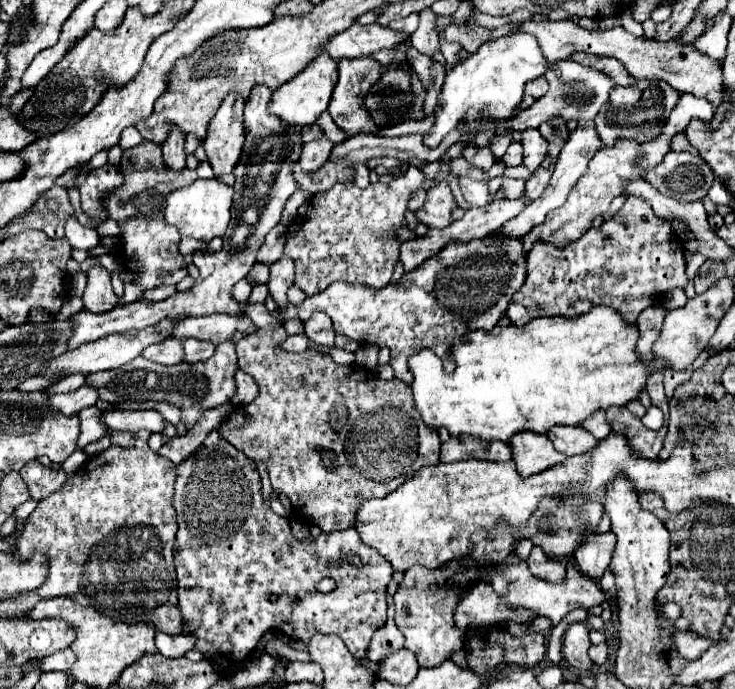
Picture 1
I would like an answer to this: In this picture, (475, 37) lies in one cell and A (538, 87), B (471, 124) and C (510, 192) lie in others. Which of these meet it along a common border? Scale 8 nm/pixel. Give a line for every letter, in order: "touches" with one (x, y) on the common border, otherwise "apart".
A: apart
B: touches (479, 48)
C: apart

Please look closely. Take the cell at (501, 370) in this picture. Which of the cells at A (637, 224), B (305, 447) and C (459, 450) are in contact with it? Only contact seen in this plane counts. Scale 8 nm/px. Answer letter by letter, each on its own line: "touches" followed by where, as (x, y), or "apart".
A: touches (606, 306)
B: touches (419, 412)
C: touches (480, 437)

